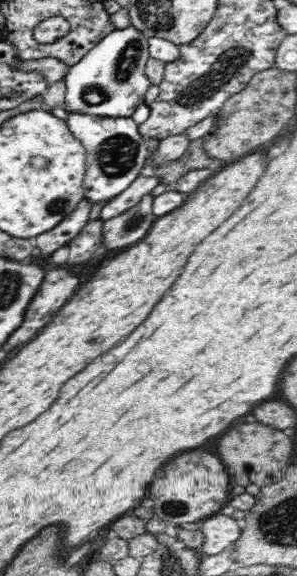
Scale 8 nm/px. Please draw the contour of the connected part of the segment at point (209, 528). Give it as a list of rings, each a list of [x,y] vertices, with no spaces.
[[[228,510],[218,512],[201,523],[200,530],[205,537],[198,550],[200,555],[215,555],[224,549],[231,549],[242,533],[239,523],[229,516]]]

